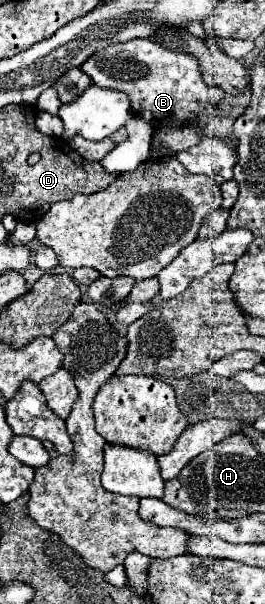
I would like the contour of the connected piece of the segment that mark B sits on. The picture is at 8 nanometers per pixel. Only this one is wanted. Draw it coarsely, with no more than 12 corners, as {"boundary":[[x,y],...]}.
{"boundary":[[154,39],[96,51],[82,71],[124,91],[154,131],[204,121],[224,89]]}

